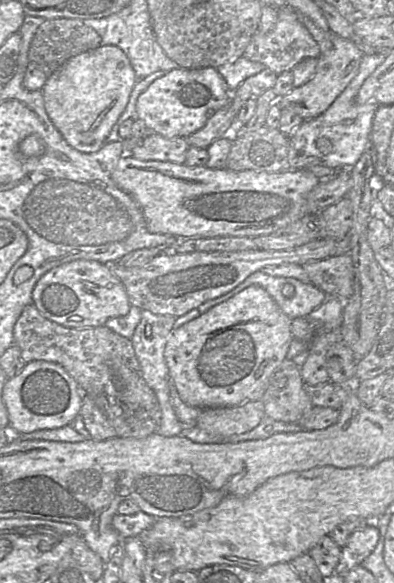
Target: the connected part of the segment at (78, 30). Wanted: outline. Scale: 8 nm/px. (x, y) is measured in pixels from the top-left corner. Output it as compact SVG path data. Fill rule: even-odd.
M55 18L48 19L42 23L37 29L28 52L28 61L35 63L38 68L46 75L48 78L54 71L61 67L70 58L102 45L100 35L91 27L86 26L83 20L73 19L73 18Z

